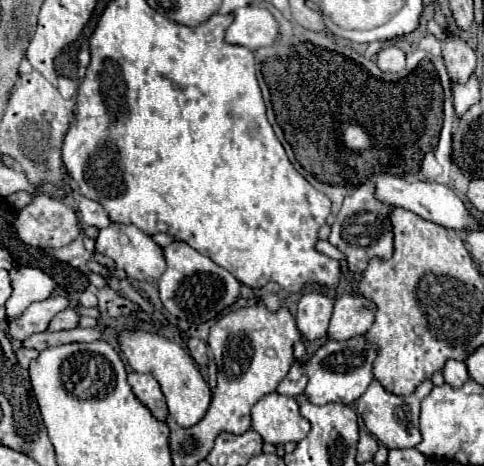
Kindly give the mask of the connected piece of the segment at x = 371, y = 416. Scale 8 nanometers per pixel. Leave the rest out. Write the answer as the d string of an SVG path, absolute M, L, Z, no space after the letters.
M373 380L369 384L367 392L355 402L355 406L357 406L357 412L361 414L367 430L379 442L383 442L389 448L413 448L421 440L421 434L417 430L421 402L431 392L431 388L433 388L433 384L431 384L431 380L427 380L427 382L421 382L421 386L417 386L417 390L413 394L409 394L409 396L397 396L397 394L387 392L377 380Z

